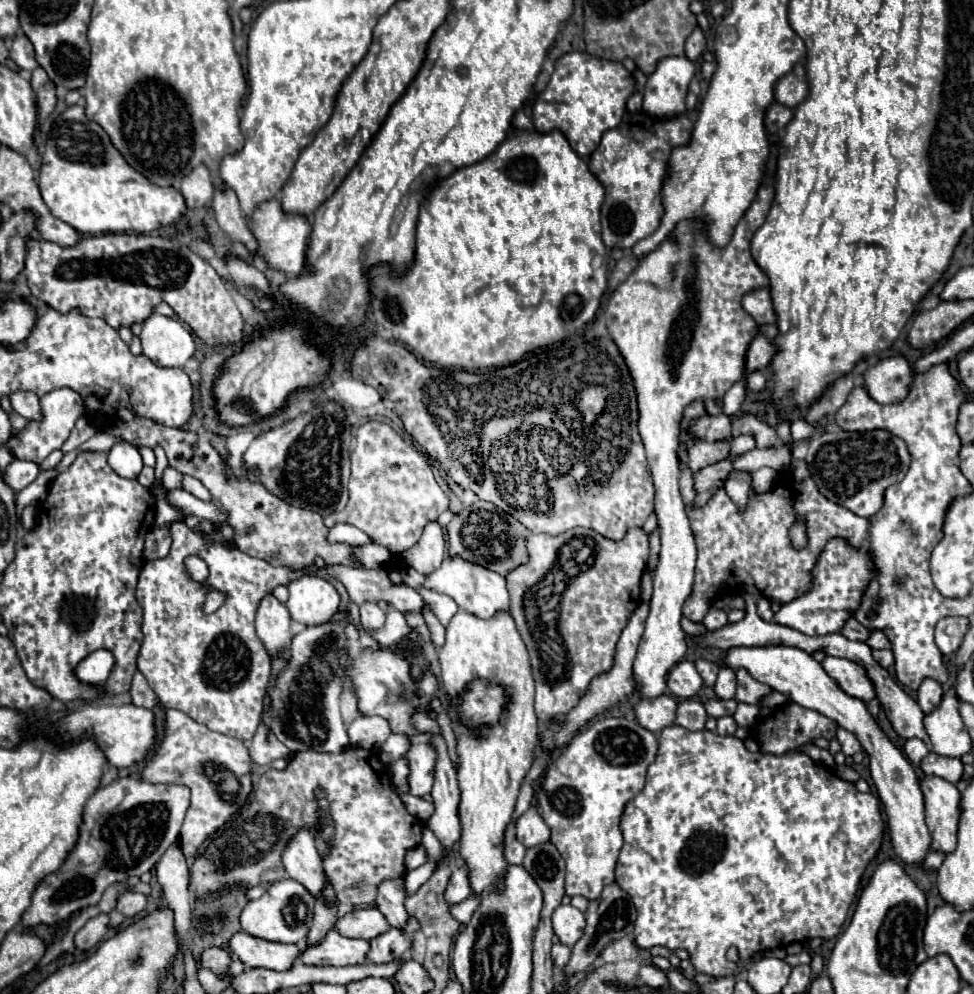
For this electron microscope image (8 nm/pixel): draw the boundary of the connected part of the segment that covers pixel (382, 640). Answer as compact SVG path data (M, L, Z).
M388 604L388 612L386 612L386 624L380 630L370 632L370 636L386 648L394 648L400 644L400 640L410 632L410 626L404 620L404 614L394 610L394 606Z

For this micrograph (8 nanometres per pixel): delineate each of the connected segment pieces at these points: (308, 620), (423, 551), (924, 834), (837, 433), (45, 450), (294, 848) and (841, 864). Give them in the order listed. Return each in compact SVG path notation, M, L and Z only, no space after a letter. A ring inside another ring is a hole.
M300 576L296 580L292 580L288 584L288 592L290 598L286 602L286 608L292 616L292 620L304 624L304 626L316 626L316 624L324 624L326 620L330 620L330 616L338 610L340 606L340 596L338 590L324 578L320 576Z
M430 522L414 550L406 554L406 564L424 576L430 576L446 558L446 532L438 522Z
M788 646L730 648L726 656L726 666L734 670L746 668L758 682L768 684L772 690L786 694L792 702L800 704L802 708L816 710L826 718L834 720L840 728L852 732L866 750L866 754L870 756L870 772L888 816L888 830L894 852L904 862L912 862L912 864L922 862L922 858L930 848L930 834L924 824L924 800L922 800L918 776L912 764L908 762L908 758L882 732L880 724L872 718L866 704L860 698L846 694L838 686L838 682L826 674L820 662L816 662L810 654L798 648L788 648Z
M830 430L814 436L808 442L806 464L822 496L862 518L870 518L884 506L886 488L902 482L902 478L906 476L910 466L910 452L906 448L906 442L890 434L888 430Z
M58 388L52 390L48 394L44 394L40 398L42 404L42 414L44 418L40 422L30 422L22 432L14 432L10 436L10 440L6 442L6 448L12 452L14 458L22 458L22 460L32 460L36 464L42 464L42 460L56 448L60 448L64 444L64 440L68 438L70 430L74 428L76 420L80 418L80 410L82 410L82 396L70 388Z
M298 832L298 836L286 848L282 862L288 876L300 882L314 898L322 894L322 890L326 888L326 876L322 868L322 858L316 850L314 836L310 832Z
M666 726L660 732L658 740L658 754L656 760L648 766L646 774L646 786L642 792L630 800L624 808L624 816L620 820L620 830L624 836L624 846L620 850L618 862L616 862L616 882L618 886L630 894L638 918L634 922L634 942L640 948L652 948L652 946L664 946L668 950L684 948L690 954L692 966L702 974L712 974L718 978L724 976L740 976L740 972L746 970L750 964L750 958L756 952L762 950L774 950L784 948L792 942L804 942L810 938L834 938L848 918L848 910L856 898L856 892L860 888L862 876L866 872L866 866L876 858L882 836L884 836L884 820L878 810L878 798L874 794L862 794L856 790L854 782L846 782L838 778L830 768L822 768L816 764L808 754L802 752L786 752L786 754L752 754L744 742L736 736L720 736L710 730L686 730L682 726ZM730 946L738 948L738 962L730 962L726 958L726 952Z

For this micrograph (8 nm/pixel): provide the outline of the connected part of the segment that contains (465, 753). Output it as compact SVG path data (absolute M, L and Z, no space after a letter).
M458 610L450 624L446 626L446 642L438 650L438 660L442 666L442 684L450 696L458 696L466 682L474 678L486 678L506 686L512 696L506 714L492 728L482 730L478 738L472 730L454 722L454 732L458 738L458 784L460 784L460 854L470 868L472 892L482 894L484 890L500 884L506 872L502 838L504 830L512 818L514 804L518 798L520 784L530 770L534 760L534 746L538 736L538 718L534 712L534 678L532 664L526 644L514 624L510 612L500 610L492 618L478 618L470 612Z

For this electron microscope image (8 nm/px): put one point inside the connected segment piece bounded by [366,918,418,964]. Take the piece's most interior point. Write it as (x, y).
(392, 945)

